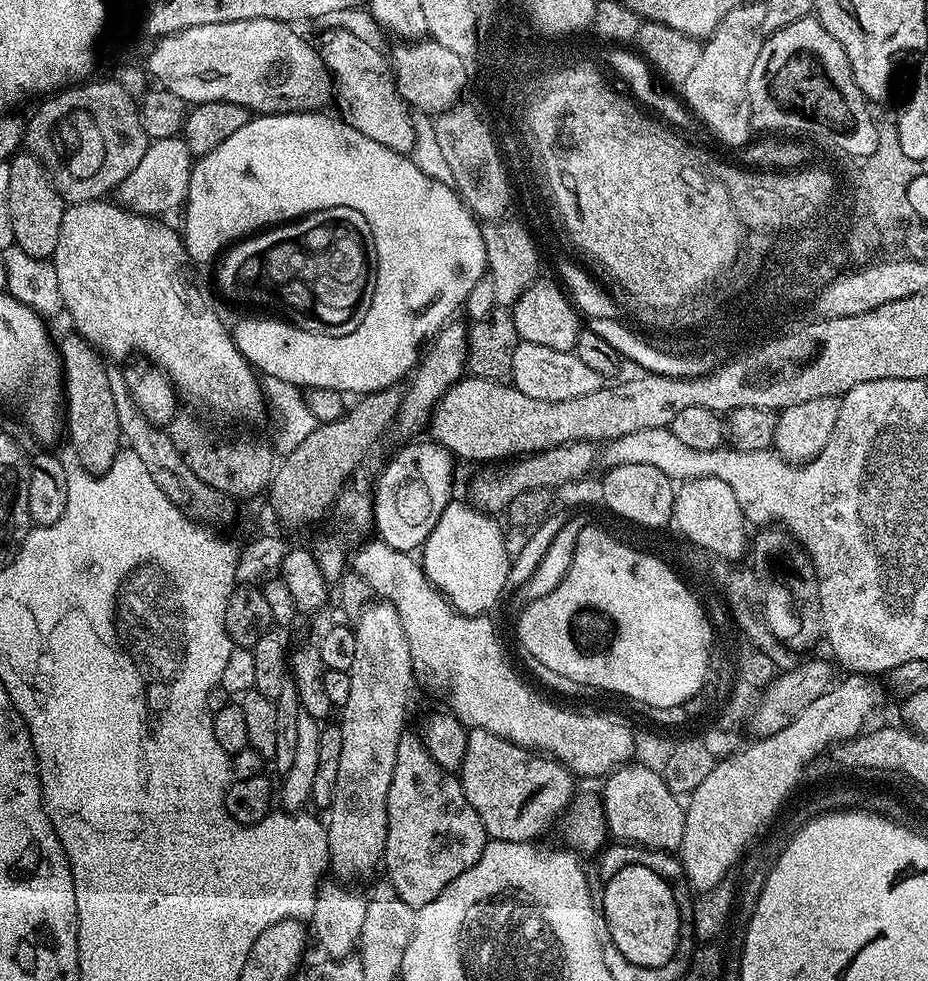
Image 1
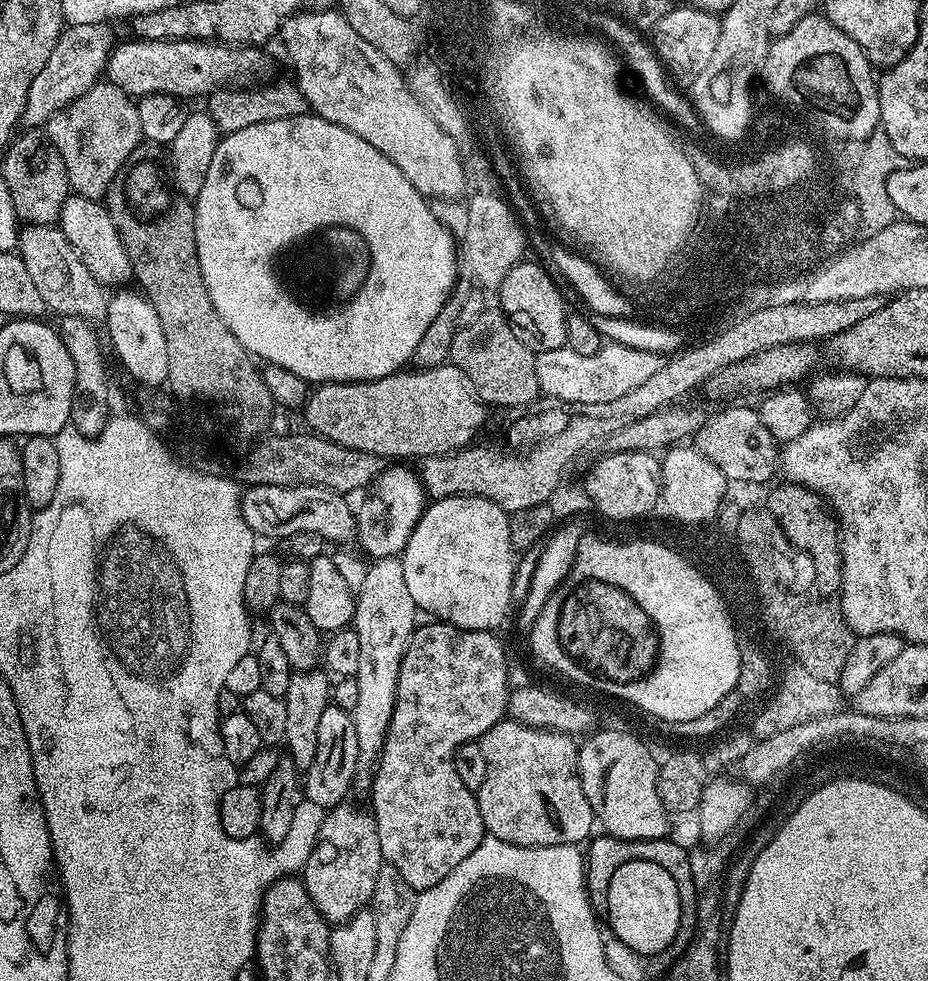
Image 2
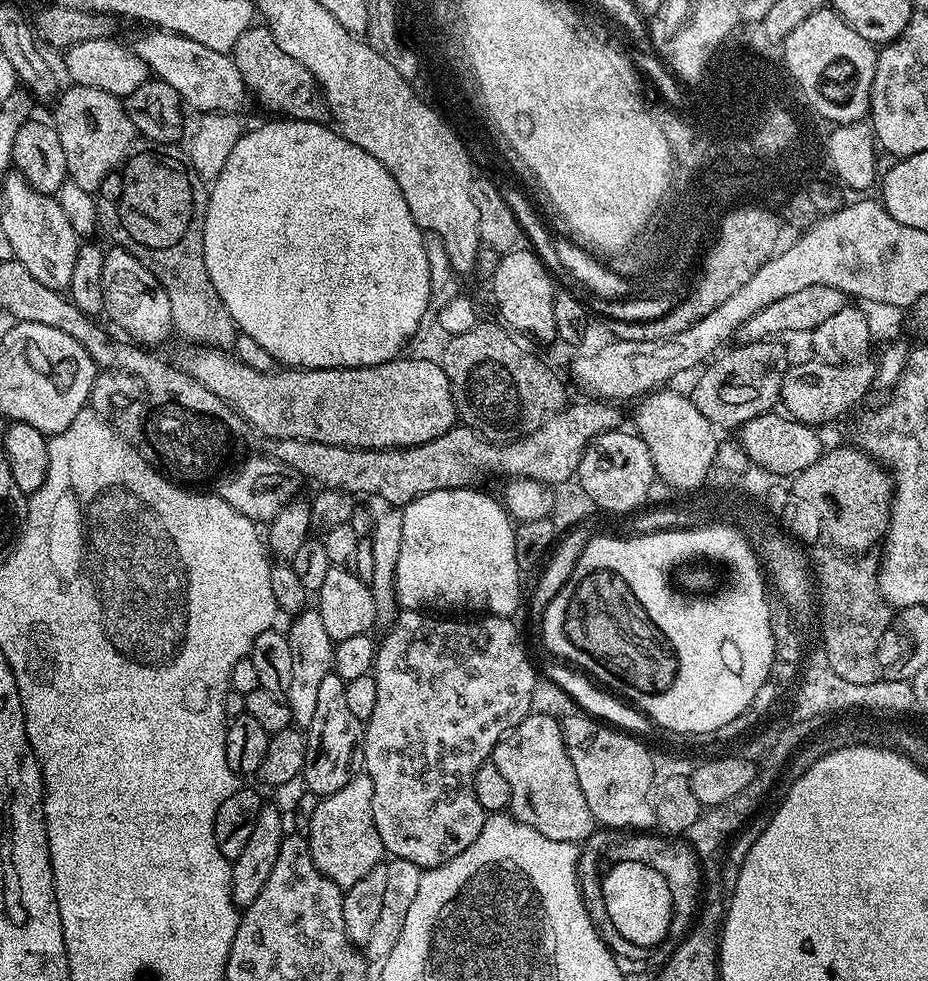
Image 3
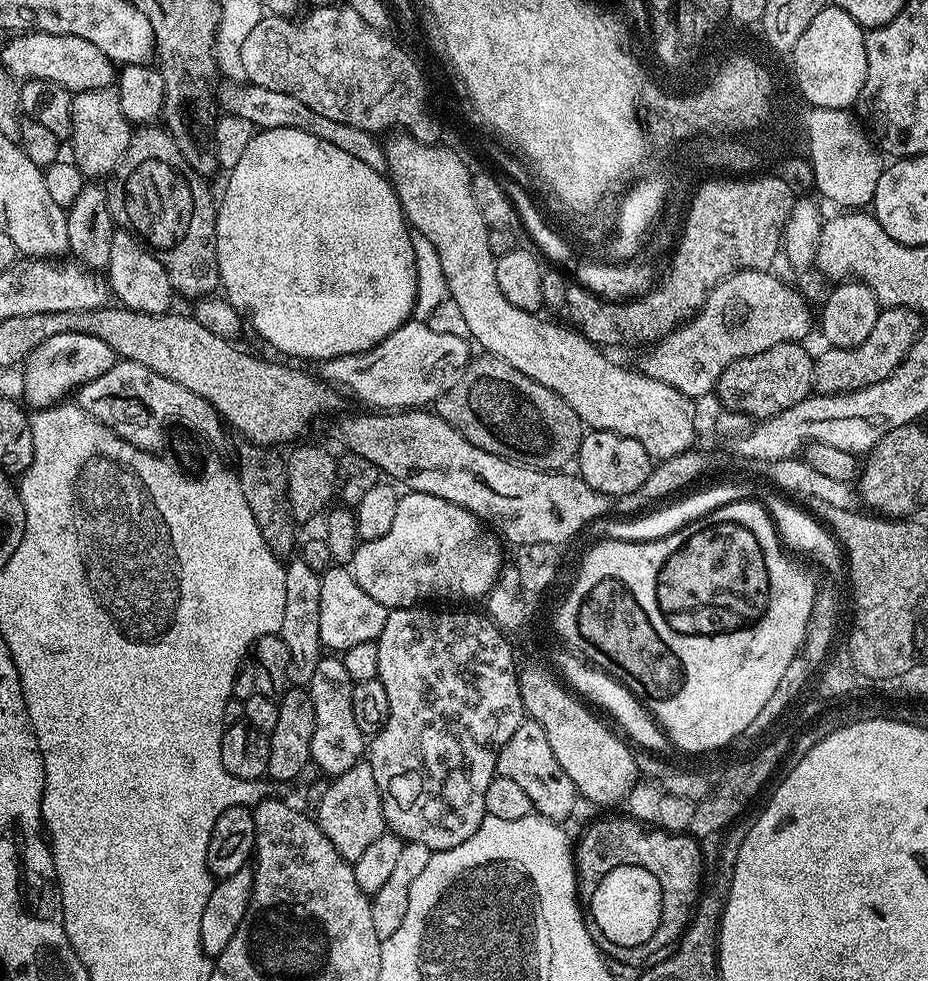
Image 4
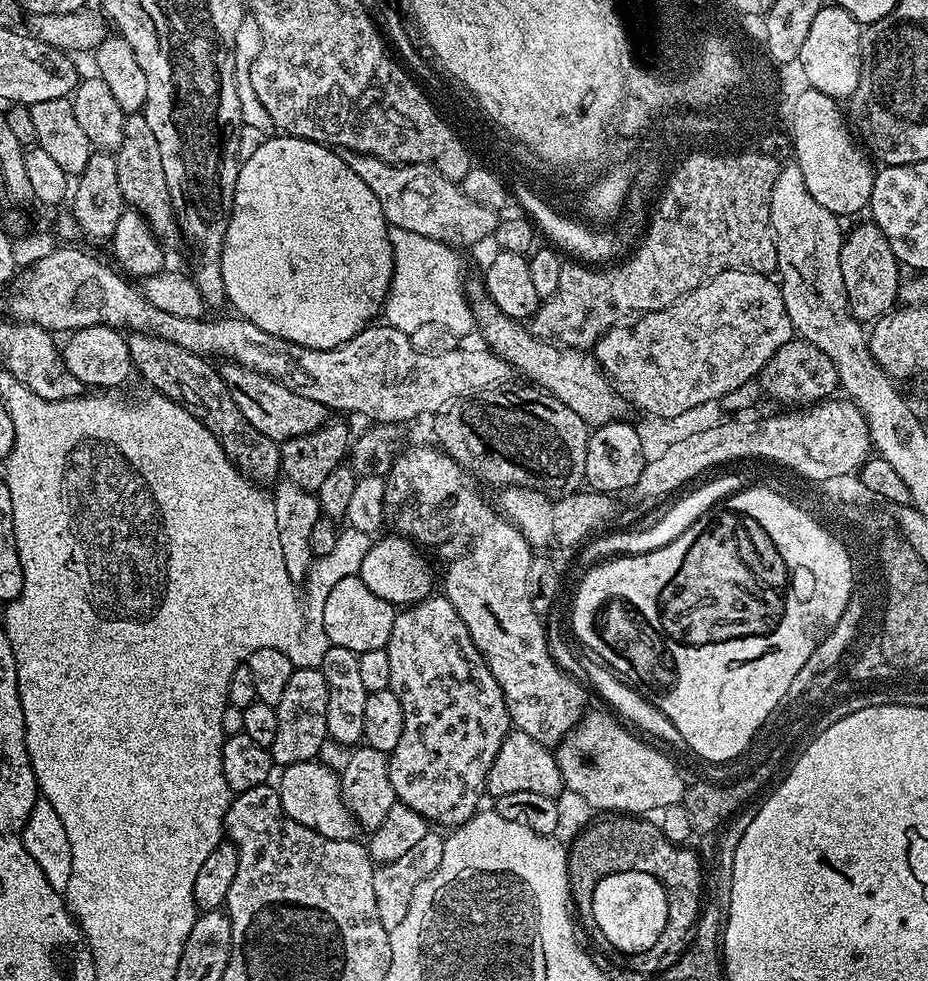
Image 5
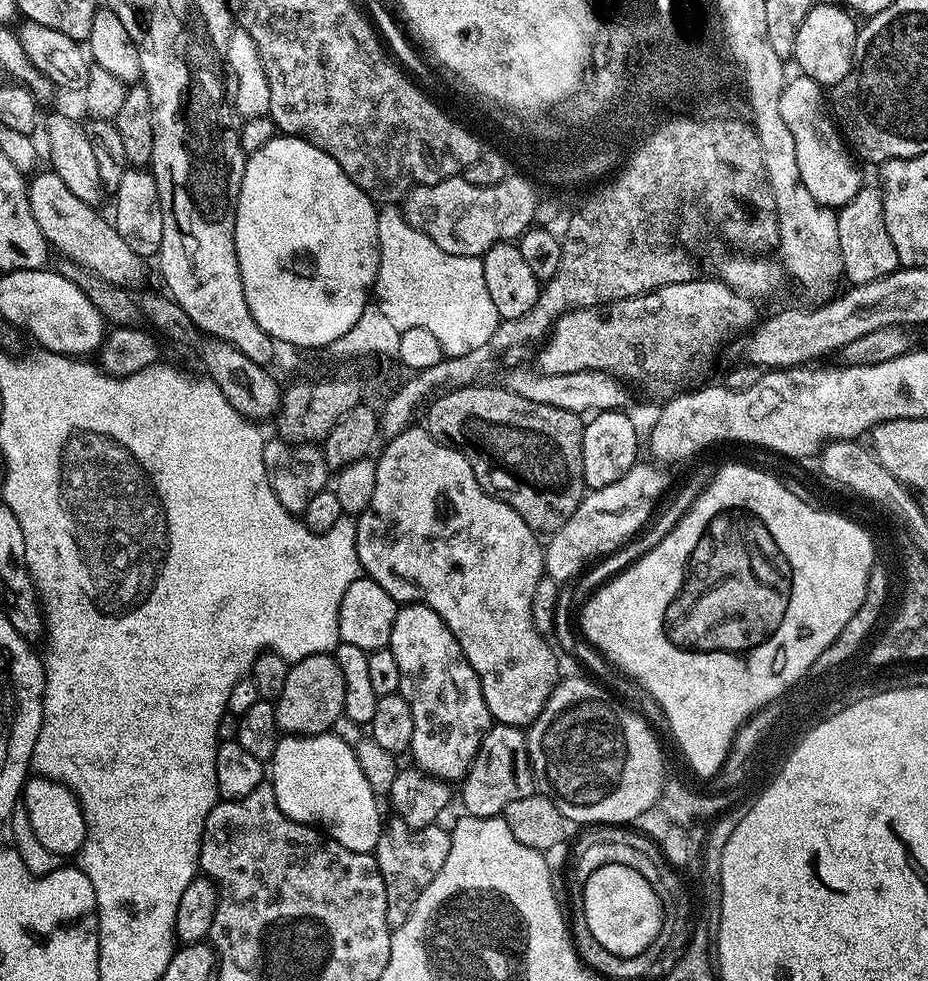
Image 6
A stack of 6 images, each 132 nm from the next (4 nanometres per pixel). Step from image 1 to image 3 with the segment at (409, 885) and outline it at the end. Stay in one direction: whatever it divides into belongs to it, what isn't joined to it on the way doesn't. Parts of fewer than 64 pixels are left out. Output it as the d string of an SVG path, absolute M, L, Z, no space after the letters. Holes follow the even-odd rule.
M404 610L399 613L391 621L388 633L384 636L384 641L379 641L376 650L376 663L372 666L371 675L376 677L376 685L378 686L378 699L376 705L374 705L374 714L370 714L370 718L364 725L364 763L362 765L363 771L368 773L370 782L374 782L374 802L372 803L372 809L374 810L374 826L378 826L378 838L382 838L382 846L385 853L389 857L405 860L406 862L414 862L414 866L418 866L422 870L425 868L433 868L434 866L442 866L446 862L450 862L450 858L454 858L458 854L462 854L462 850L466 850L466 846L470 846L470 842L474 842L474 838L478 838L478 834L482 834L482 826L484 825L485 811L482 805L478 802L478 794L474 794L474 774L478 770L478 766L489 763L494 746L500 739L505 736L510 729L514 726L518 726L523 720L530 715L533 711L534 705L532 705L532 695L536 692L536 674L538 678L538 672L532 669L532 660L528 657L528 652L524 649L524 644L520 641L520 632L516 629L515 619L506 616L493 616L484 614L479 617L478 620L443 620L443 615L429 614L424 610Z

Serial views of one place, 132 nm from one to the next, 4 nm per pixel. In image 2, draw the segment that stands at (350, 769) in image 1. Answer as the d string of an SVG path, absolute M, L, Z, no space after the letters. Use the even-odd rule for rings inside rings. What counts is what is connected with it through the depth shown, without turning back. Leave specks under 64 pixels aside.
M387 556L381 560L372 560L366 570L366 583L360 592L355 593L356 614L354 627L358 634L358 670L356 681L358 682L358 706L354 706L352 721L354 730L358 734L358 762L356 763L355 791L367 793L372 787L372 773L376 761L380 758L380 751L386 738L386 730L390 726L390 718L394 714L394 702L396 701L396 687L398 686L398 674L402 666L402 658L406 646L410 642L412 633L418 627L418 609L414 599L410 596L409 587L406 586L406 578L403 577L403 562L400 558Z

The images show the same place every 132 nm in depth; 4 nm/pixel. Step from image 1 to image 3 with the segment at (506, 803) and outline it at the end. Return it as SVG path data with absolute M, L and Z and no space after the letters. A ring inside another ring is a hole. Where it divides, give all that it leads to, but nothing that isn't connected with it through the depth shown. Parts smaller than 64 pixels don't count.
M533 711L496 743L490 762L502 770L510 786L507 811L515 820L558 842L579 845L593 835L597 823L590 814L590 806L586 806L582 786L578 786L574 762L570 762L570 754L566 754L564 730L559 719Z

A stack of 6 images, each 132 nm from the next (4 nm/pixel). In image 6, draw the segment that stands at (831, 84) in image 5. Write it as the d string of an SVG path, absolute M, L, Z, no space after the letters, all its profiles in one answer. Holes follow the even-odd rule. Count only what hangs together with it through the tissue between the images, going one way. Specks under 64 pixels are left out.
M813 3L810 14L802 21L798 29L798 38L794 42L794 64L797 64L803 75L814 78L821 86L831 86L842 82L846 74L852 69L852 55L856 45L857 21L847 7L839 8L836 4Z

